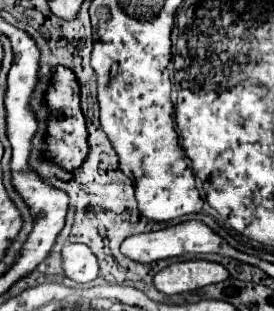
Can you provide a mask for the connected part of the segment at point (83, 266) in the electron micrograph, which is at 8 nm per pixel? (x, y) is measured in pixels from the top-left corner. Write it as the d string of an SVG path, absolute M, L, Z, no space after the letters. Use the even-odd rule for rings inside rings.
M68 243L62 249L64 273L78 283L90 283L98 277L98 259L88 245Z

